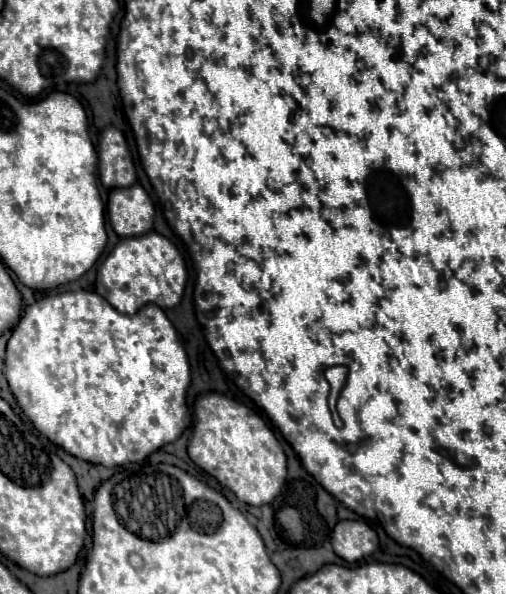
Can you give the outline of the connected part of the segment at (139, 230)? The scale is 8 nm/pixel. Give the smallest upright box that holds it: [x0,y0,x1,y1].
[107,183,153,237]

